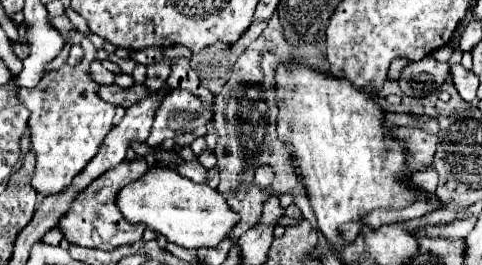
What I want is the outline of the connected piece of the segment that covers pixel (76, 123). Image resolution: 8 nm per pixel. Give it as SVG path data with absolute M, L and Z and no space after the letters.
M70 65L58 71L48 71L44 79L32 87L20 91L20 101L30 109L28 129L32 151L36 153L36 171L32 175L32 187L42 195L60 193L72 183L72 179L90 163L98 153L106 133L112 129L116 105L100 99L100 85L90 73L82 77L74 75Z

